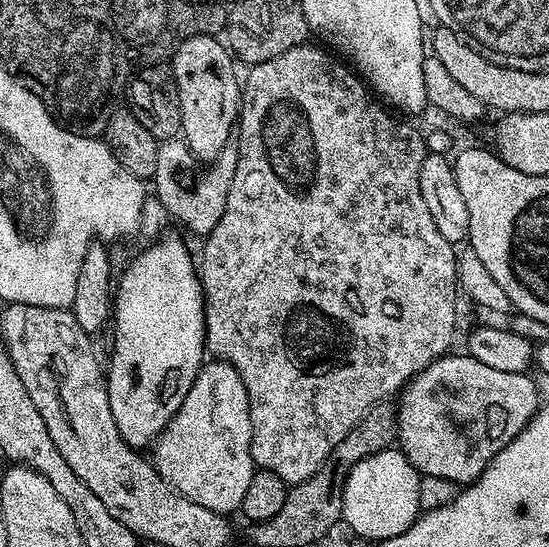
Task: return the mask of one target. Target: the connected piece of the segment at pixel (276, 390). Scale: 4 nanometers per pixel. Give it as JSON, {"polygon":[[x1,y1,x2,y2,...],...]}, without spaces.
{"polygon":[[307,42,296,46,292,50,284,50,284,54,276,54,276,58,268,58,268,62,260,62,253,65,247,71,250,73,244,76,244,87,240,92,240,119,236,125,236,147,238,149,236,174,232,178,230,189,228,190,228,206,224,206,224,214,220,218,220,222,216,222,216,230,212,230,204,238,203,244,206,245,202,248,202,260,200,256,200,263,197,265,198,275,202,282,202,295,206,298,206,351,213,359,231,364,236,370,236,374,240,374,240,382,244,382,244,390,248,390,248,406,250,407,250,417,252,418,250,453,255,465,261,471,276,474,288,486,304,482,309,476,316,474,318,469,329,461,332,450,336,450,336,446,340,446,340,442,349,434,352,426,356,426,362,421,364,414,368,414,368,410,372,410,376,405,397,397,402,389,415,376,419,376,429,364,436,362,441,356,445,356,451,351,450,343,453,342,454,331,458,328,458,296,460,298,455,245,450,244,448,238,442,237,440,230,436,230,436,222,432,222,432,213,428,211,428,206,424,203,424,194,420,194,420,166,424,166,424,158,428,155,423,133,421,131,418,133,412,125,405,124,404,121,397,120,394,116,389,116,389,114,394,114,387,111,375,99,371,89,345,63,339,62,329,51,323,50,321,47,318,47,319,49,313,48,312,45,313,43]]}

